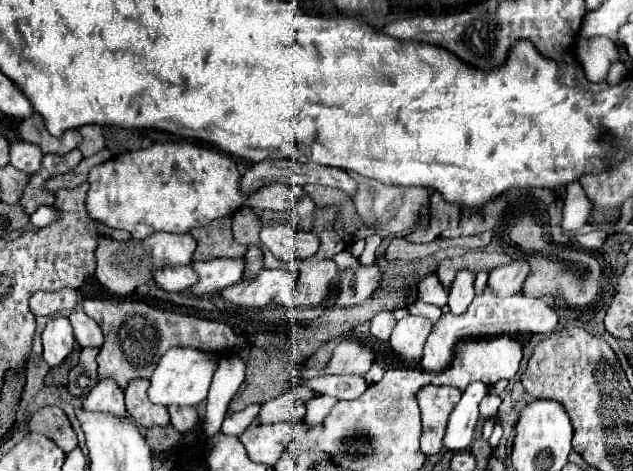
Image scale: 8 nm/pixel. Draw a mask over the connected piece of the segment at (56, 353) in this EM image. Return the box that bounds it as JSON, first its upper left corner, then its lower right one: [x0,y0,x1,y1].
[42,315,74,367]

